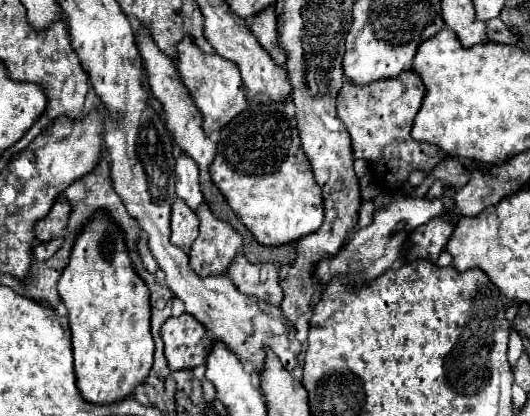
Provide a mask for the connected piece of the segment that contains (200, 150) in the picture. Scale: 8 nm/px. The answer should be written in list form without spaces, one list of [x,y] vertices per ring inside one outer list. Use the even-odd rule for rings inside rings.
[[[142,23],[138,25],[138,35],[136,35],[136,45],[140,49],[140,55],[144,59],[144,69],[146,69],[146,75],[148,75],[148,85],[154,93],[154,97],[162,103],[162,109],[164,109],[164,123],[166,123],[166,129],[168,133],[172,133],[172,139],[174,143],[182,149],[184,155],[192,157],[196,163],[198,163],[198,169],[200,169],[200,185],[202,185],[202,193],[206,197],[206,203],[210,207],[210,211],[216,215],[216,207],[218,211],[228,207],[226,201],[222,199],[220,191],[214,187],[210,175],[208,175],[208,165],[210,161],[214,159],[214,153],[216,153],[216,143],[204,133],[202,129],[202,113],[198,113],[198,107],[194,105],[186,85],[182,83],[180,75],[178,75],[178,69],[174,65],[174,61],[162,53],[158,49],[158,45],[154,43],[154,39],[150,37],[150,33],[142,27]]]

